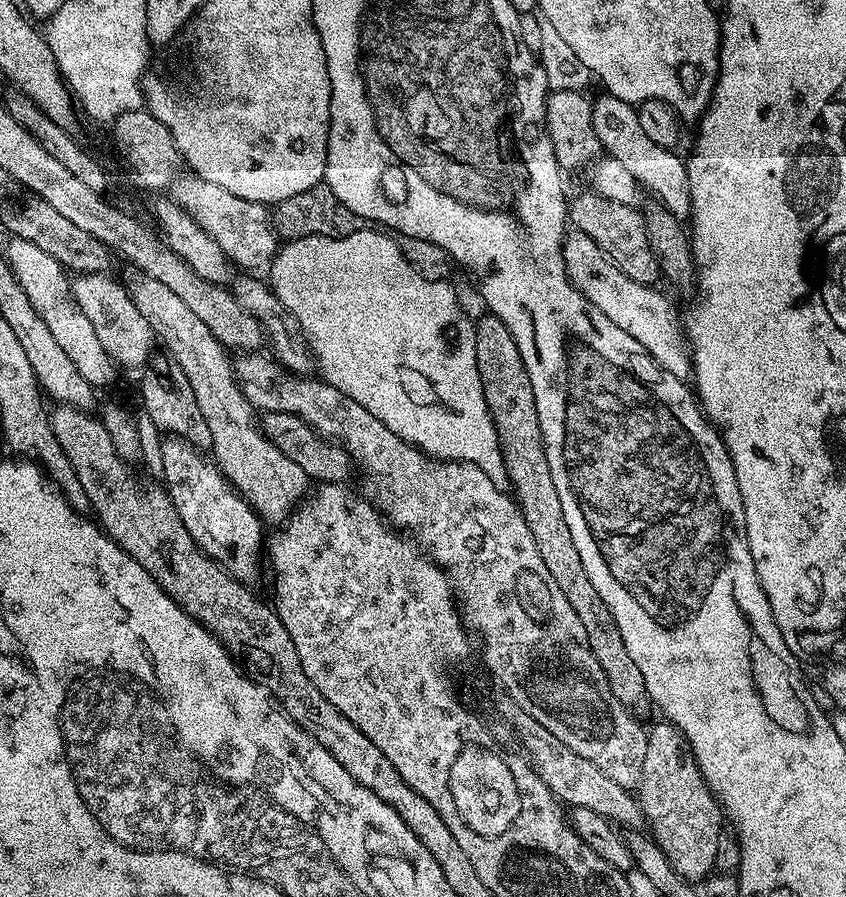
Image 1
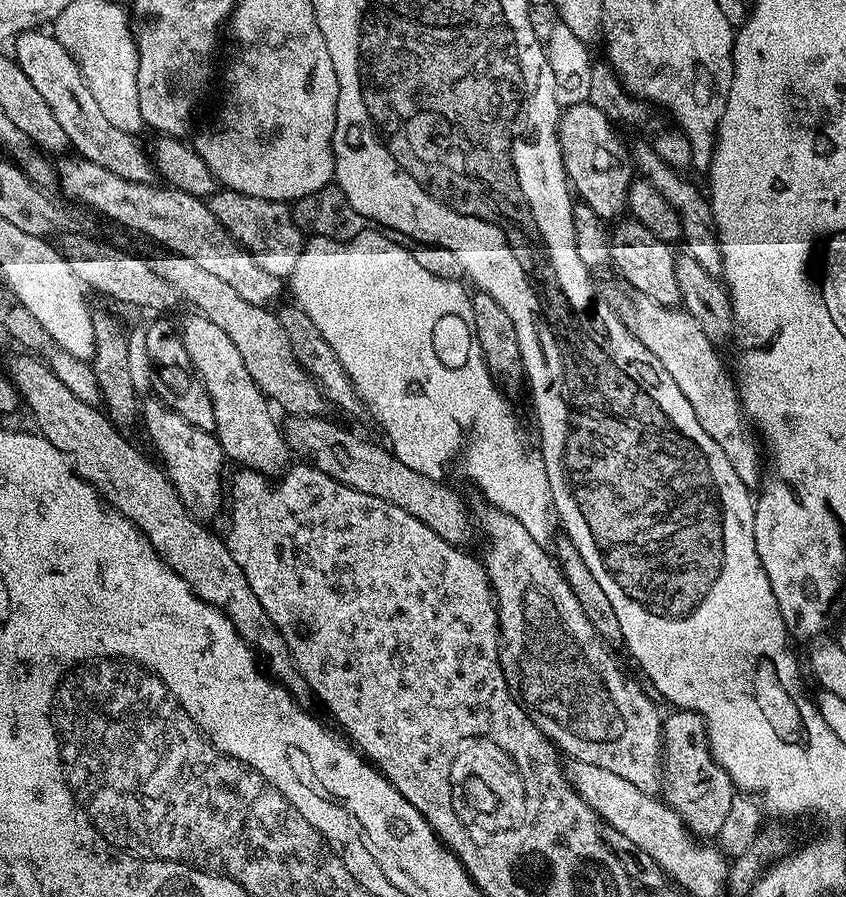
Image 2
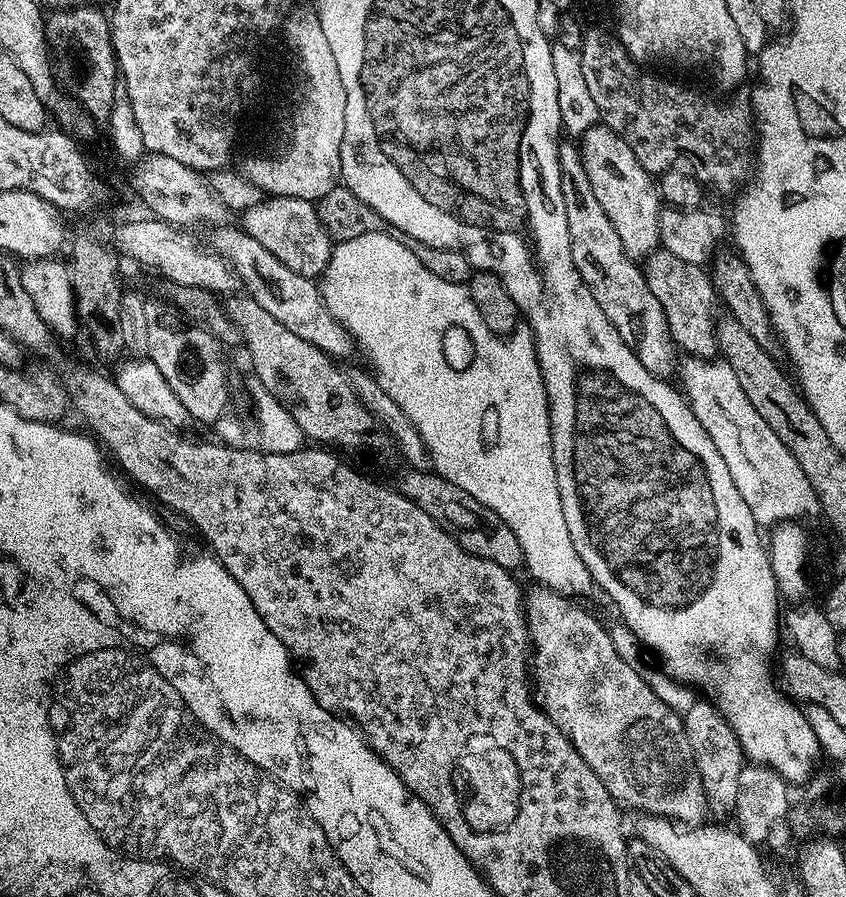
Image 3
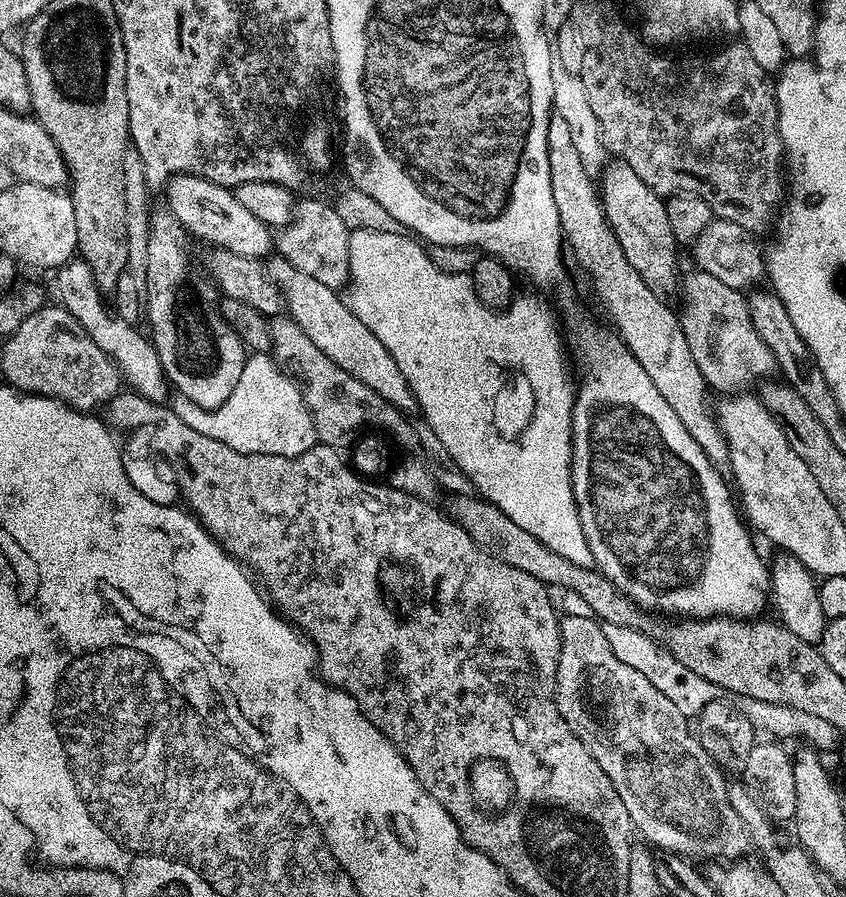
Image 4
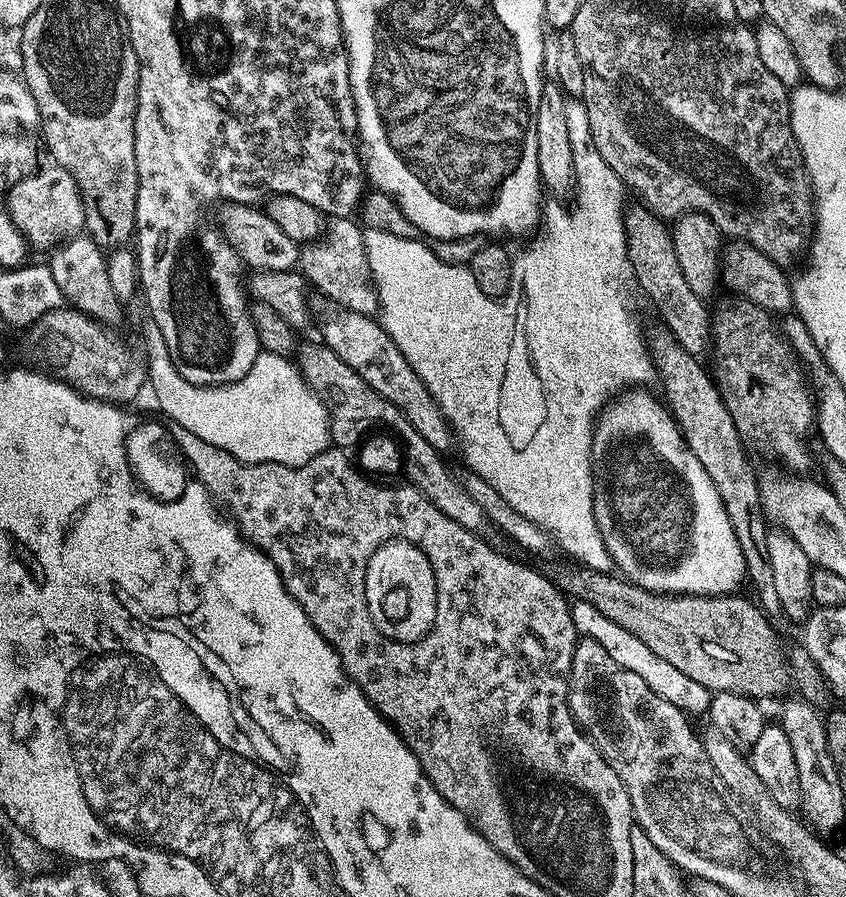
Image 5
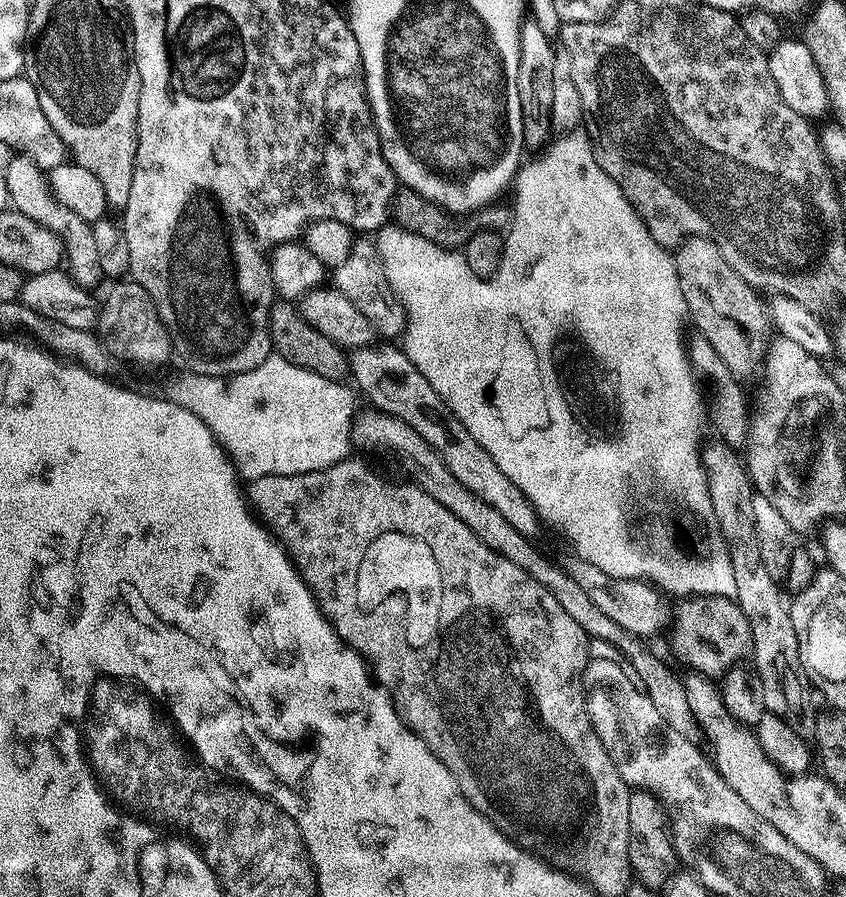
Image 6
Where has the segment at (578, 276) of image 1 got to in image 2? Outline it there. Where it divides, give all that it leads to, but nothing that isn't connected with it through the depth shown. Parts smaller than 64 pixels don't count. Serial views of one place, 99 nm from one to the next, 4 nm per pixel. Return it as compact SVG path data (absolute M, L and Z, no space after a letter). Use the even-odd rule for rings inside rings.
M639 294L631 298L632 305L622 316L624 325L631 330L634 338L638 338L638 342L642 342L642 346L646 346L646 350L650 350L650 354L654 354L654 358L658 358L658 362L662 362L678 390L686 394L686 402L694 406L694 414L698 414L698 422L702 422L702 430L706 430L706 434L722 446L726 458L730 458L730 466L734 466L734 474L738 474L746 485L759 485L762 480L762 452L758 444L756 449L755 442L748 440L749 425L744 407L736 394L733 377L724 376L724 364L716 353L719 352L717 345L702 334L702 326L694 322L689 312L670 304L659 304Z

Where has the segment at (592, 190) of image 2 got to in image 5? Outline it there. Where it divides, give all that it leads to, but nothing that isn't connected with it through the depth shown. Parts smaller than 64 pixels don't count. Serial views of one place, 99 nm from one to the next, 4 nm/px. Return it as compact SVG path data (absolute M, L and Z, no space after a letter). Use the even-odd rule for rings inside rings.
M639 210L640 212L629 211L627 213L627 229L628 229L628 257L632 263L632 269L636 275L636 286L641 293L648 295L650 303L656 307L656 312L660 315L662 323L668 327L671 339L678 346L682 346L682 350L686 350L686 354L695 358L703 358L708 356L712 346L712 322L713 317L708 316L709 305L701 300L698 294L694 294L694 290L690 290L690 286L686 286L686 277L682 274L682 266L678 266L678 258L674 255L674 242L669 225L660 217L654 215L647 210Z

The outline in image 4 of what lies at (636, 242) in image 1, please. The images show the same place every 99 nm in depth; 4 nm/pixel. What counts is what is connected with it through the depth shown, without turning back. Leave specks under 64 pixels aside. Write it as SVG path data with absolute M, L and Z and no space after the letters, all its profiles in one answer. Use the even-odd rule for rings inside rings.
M693 271L685 276L683 273L678 284L678 296L684 299L684 309L680 308L678 315L686 334L686 346L690 346L690 354L694 354L694 362L698 362L698 370L702 370L711 389L751 389L748 387L755 380L768 378L763 376L775 373L777 366L774 354L770 354L770 346L766 346L758 330L754 330L747 297L743 291L718 282L713 274Z

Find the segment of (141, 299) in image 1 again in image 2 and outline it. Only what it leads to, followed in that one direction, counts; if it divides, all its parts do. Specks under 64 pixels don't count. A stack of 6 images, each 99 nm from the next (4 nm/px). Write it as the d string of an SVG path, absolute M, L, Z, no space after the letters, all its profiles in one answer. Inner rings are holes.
M199 314L188 315L192 316L186 317L182 322L179 321L178 331L186 346L188 361L191 362L193 370L200 375L201 382L206 386L206 394L210 394L210 402L214 402L215 433L220 440L225 457L231 463L233 460L240 468L262 472L269 478L279 477L289 467L290 451L284 440L281 425L272 417L273 409L270 407L268 397L254 382L254 378L250 378L250 370L246 370L246 362L242 362L242 354L238 354L238 346L230 342L229 336L218 326L214 326L210 318Z

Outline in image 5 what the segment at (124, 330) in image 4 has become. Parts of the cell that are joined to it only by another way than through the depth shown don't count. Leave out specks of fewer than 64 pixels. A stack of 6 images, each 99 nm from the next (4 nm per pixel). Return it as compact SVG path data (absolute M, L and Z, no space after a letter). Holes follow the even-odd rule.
M77 234L59 241L51 249L50 255L52 257L47 257L46 263L50 274L54 274L54 282L58 285L58 290L62 290L65 301L76 311L99 320L102 324L116 326L124 316L125 305L114 294L110 283L105 249L95 244L91 236Z

